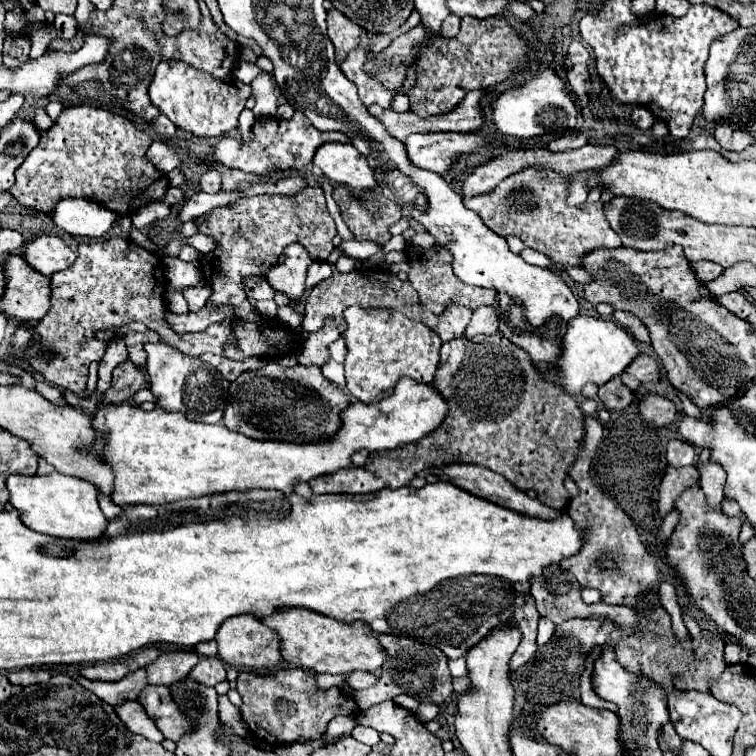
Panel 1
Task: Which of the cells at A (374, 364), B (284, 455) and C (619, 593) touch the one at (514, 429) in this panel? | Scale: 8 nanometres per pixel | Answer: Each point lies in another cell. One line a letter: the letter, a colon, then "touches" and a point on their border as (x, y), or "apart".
A: touches (438, 363)
B: touches (425, 434)
C: touches (581, 446)

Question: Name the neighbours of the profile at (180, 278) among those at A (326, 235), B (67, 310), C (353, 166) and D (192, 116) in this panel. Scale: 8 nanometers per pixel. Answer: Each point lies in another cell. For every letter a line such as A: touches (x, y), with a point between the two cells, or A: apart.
A: touches (201, 269)
B: touches (164, 270)
C: apart
D: apart

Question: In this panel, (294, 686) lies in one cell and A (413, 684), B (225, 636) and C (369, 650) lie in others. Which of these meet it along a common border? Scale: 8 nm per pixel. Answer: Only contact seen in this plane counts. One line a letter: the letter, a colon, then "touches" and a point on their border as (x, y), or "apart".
A: touches (354, 701)
B: touches (260, 670)
C: touches (300, 667)

